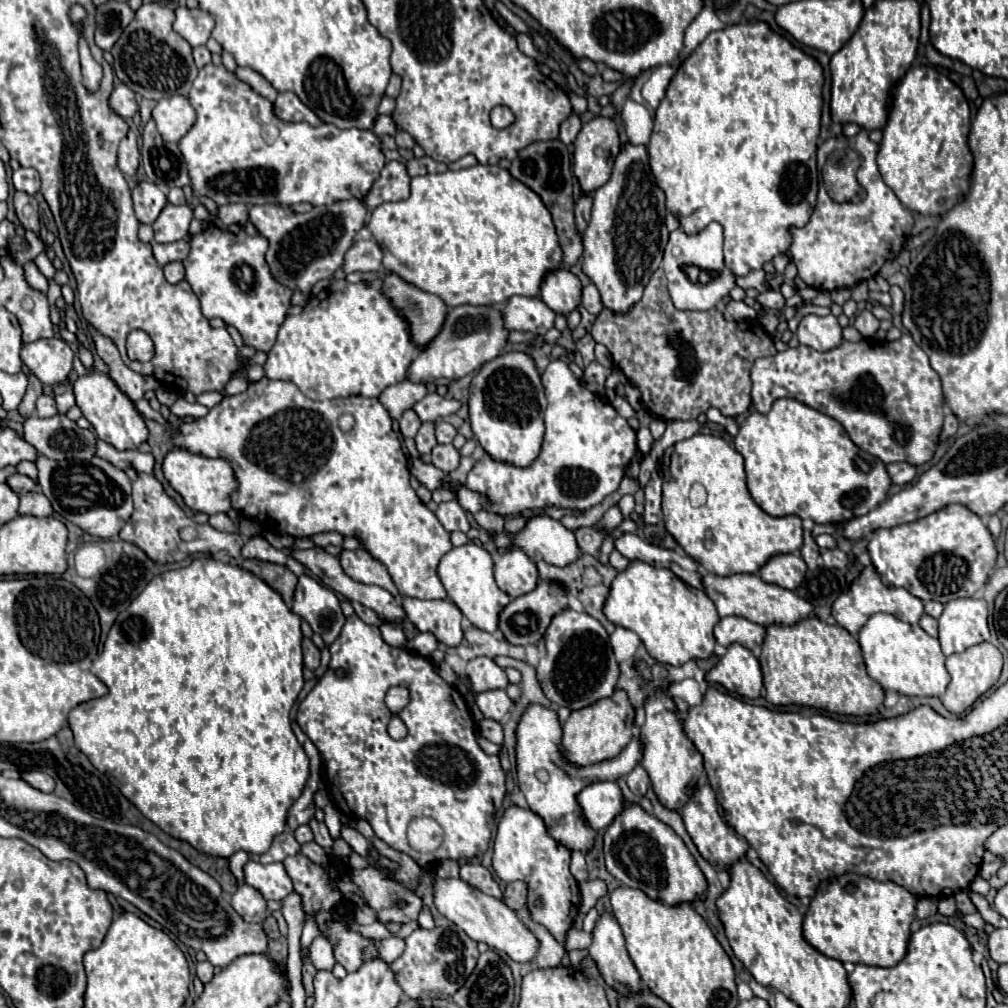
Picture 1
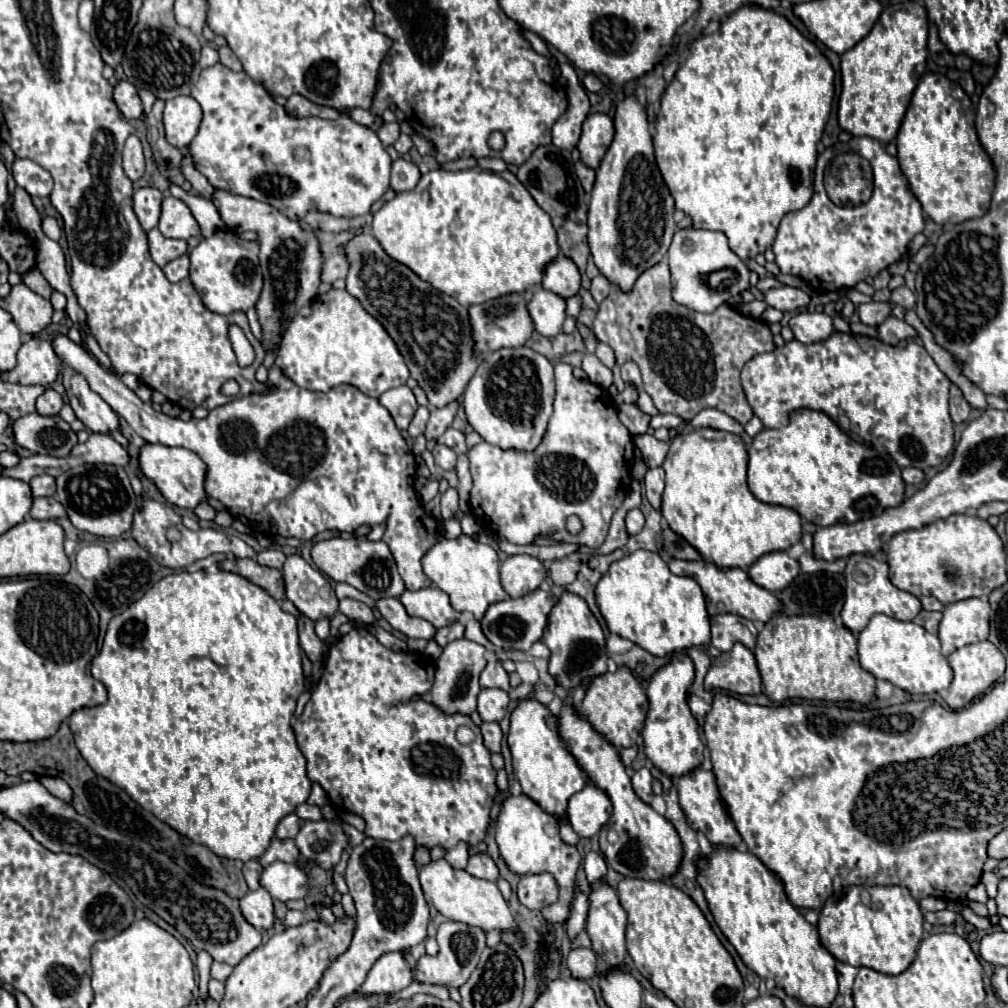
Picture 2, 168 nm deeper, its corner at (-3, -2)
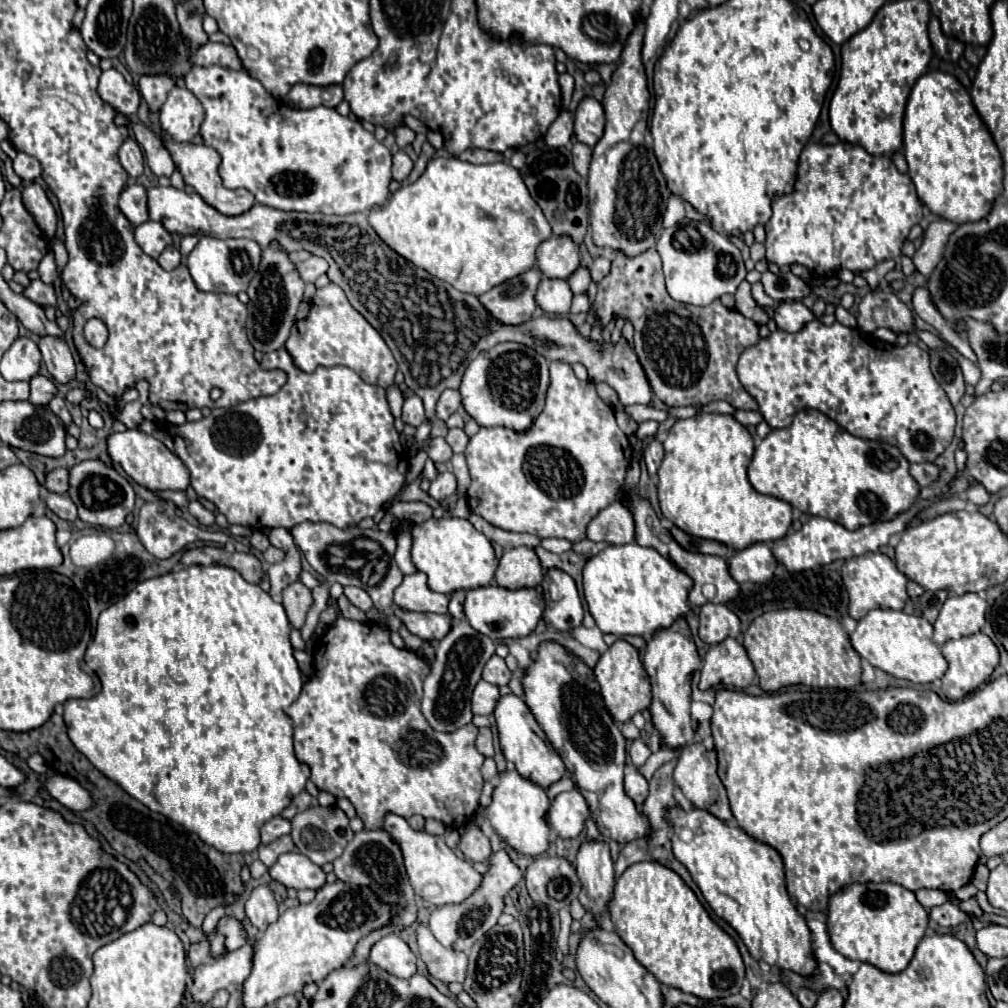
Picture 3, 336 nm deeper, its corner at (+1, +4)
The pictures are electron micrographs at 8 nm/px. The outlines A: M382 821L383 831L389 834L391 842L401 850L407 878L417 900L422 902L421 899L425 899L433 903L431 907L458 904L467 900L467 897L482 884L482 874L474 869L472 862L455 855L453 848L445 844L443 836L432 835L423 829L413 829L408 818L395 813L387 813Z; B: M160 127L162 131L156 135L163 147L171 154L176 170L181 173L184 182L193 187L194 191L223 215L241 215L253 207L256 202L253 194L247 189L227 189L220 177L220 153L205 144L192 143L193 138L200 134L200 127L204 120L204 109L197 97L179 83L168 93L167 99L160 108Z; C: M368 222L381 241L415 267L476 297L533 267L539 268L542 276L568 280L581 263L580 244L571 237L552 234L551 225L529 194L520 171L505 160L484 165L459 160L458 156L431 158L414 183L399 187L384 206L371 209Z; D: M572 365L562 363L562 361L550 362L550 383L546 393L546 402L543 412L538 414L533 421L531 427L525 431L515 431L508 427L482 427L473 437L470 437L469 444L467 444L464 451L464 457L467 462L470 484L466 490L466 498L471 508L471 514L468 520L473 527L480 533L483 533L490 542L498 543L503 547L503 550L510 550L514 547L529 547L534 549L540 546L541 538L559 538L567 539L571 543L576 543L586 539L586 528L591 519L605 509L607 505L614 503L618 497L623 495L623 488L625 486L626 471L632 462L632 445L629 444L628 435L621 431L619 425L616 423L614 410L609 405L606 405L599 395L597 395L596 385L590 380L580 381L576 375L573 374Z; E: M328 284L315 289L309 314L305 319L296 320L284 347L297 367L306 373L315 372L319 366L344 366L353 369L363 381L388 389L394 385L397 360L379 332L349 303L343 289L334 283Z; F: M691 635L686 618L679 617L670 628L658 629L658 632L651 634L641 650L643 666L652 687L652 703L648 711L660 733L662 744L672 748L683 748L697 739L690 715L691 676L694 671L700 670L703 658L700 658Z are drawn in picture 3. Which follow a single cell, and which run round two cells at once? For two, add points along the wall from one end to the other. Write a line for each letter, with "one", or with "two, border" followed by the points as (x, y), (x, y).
A: one
B: two, border (161, 131), (166, 132), (176, 141), (191, 142)
C: two, border (551, 233), (550, 237), (546, 238), (535, 251), (536, 266)
D: two, border (471, 512), (476, 512), (485, 520), (500, 528), (516, 532), (528, 532), (540, 538)
E: one
F: one

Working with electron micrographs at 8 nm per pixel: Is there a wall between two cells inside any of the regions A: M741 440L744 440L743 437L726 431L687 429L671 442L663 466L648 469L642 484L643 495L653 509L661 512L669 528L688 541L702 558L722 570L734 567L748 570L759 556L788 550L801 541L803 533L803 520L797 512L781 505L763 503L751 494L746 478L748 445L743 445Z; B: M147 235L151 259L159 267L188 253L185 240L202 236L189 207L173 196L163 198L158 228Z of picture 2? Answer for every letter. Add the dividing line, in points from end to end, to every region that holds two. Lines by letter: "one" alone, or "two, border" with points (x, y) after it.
A: two, border (662, 467), (665, 478), (660, 510)
B: two, border (158, 228), (163, 235), (169, 238), (184, 240)

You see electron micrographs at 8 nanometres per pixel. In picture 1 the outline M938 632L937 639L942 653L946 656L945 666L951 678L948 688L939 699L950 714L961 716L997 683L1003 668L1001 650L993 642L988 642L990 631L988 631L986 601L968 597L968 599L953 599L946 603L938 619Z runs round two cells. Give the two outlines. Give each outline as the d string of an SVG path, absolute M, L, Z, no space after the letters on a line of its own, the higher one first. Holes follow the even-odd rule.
M953 599L944 605L938 619L941 651L944 656L960 653L972 645L988 642L988 607L984 599Z
M993 642L978 643L960 653L946 656L945 666L951 681L948 682L943 696L939 697L944 708L955 716L965 714L971 705L999 680L1003 668L1002 657L1001 650Z

